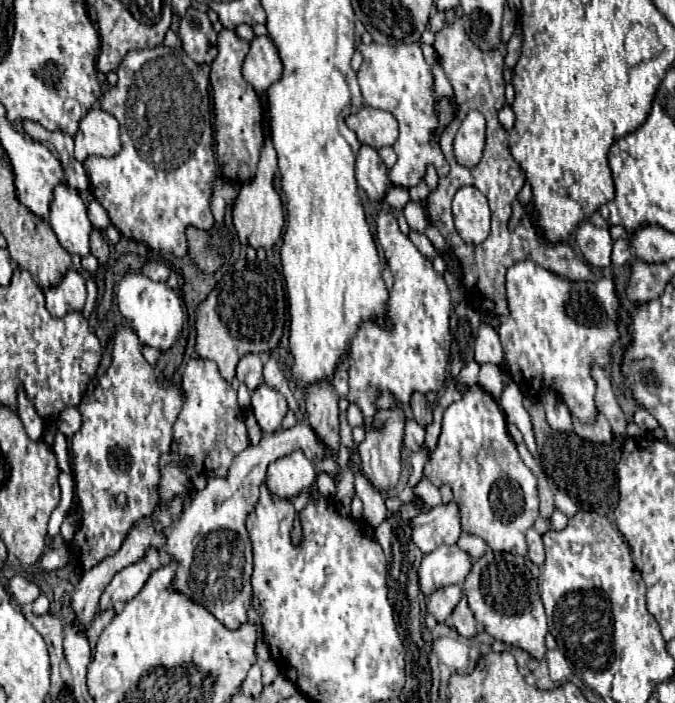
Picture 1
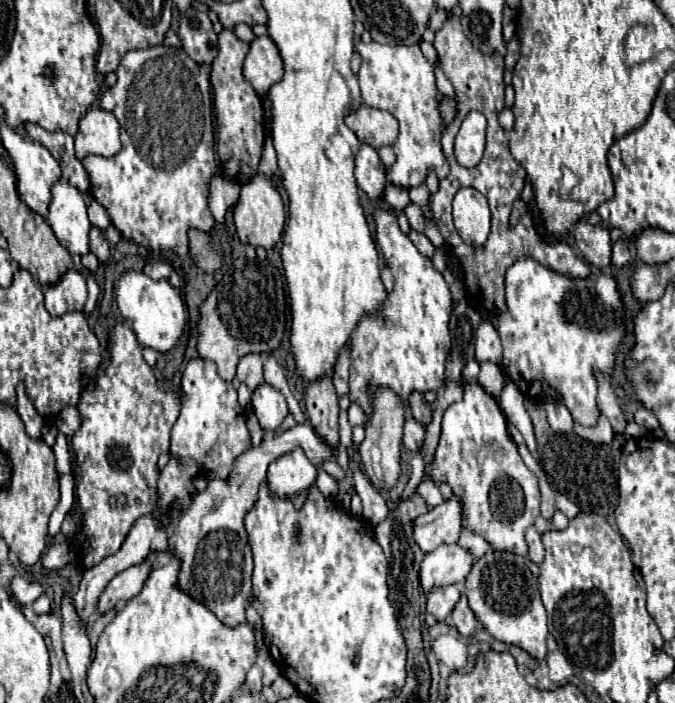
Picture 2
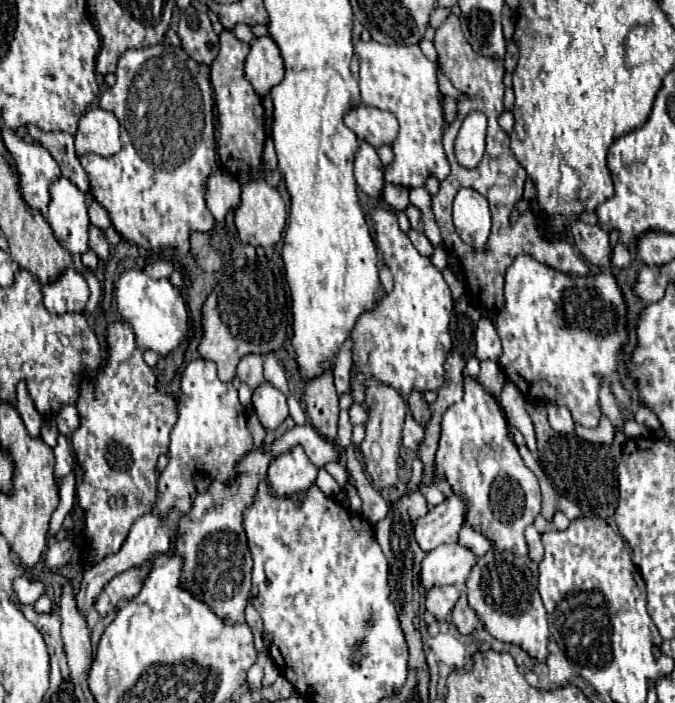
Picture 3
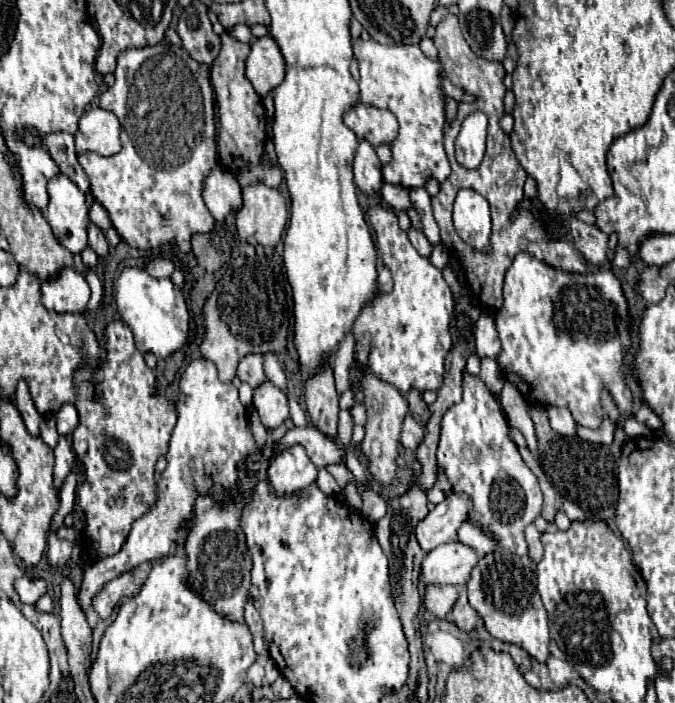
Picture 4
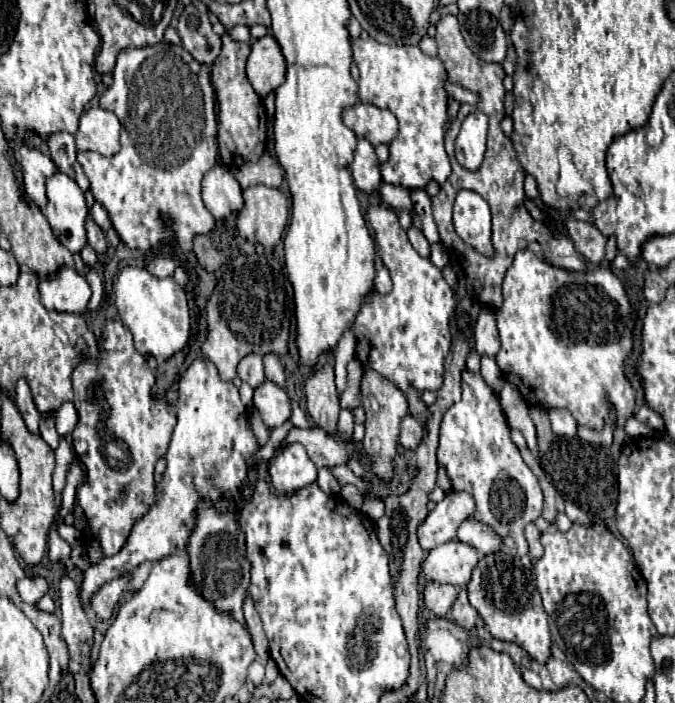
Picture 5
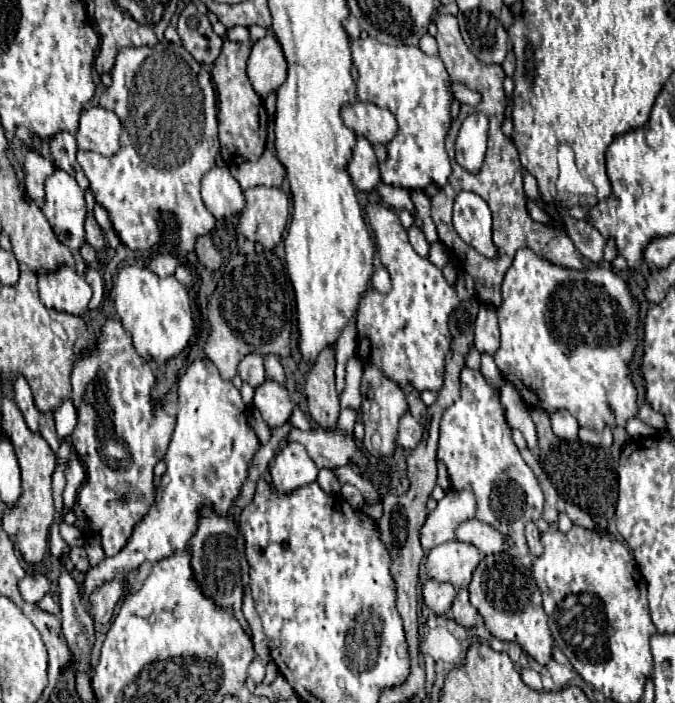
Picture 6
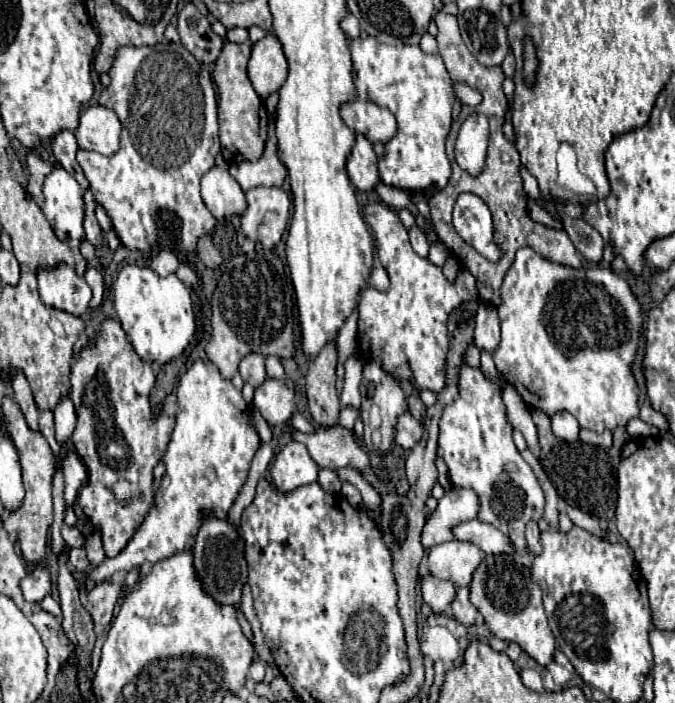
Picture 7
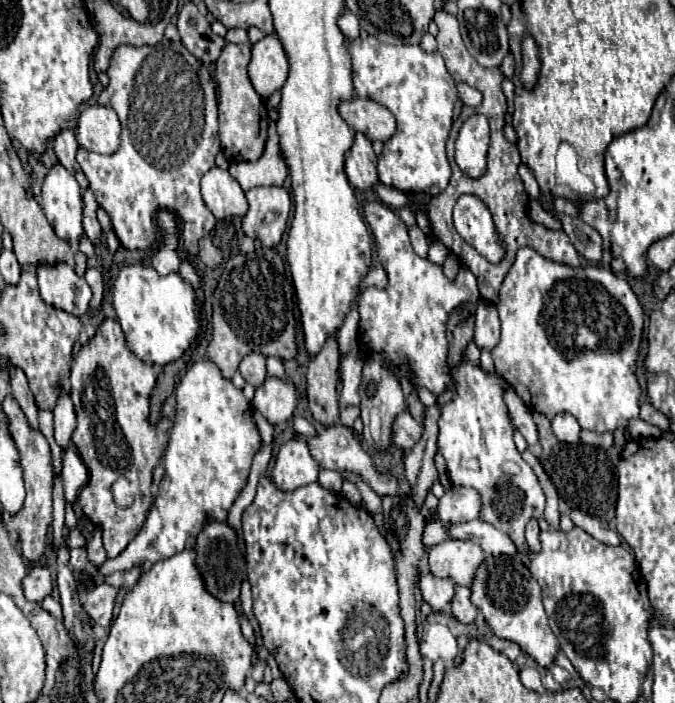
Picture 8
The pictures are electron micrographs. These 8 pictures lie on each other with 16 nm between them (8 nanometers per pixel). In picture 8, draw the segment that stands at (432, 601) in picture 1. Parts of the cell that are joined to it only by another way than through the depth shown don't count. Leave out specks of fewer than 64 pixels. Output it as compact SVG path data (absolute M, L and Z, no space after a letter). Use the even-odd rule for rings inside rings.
M424 572L424 574L420 574L420 592L422 592L424 602L428 602L434 612L442 612L452 602L454 582L436 578L434 574Z

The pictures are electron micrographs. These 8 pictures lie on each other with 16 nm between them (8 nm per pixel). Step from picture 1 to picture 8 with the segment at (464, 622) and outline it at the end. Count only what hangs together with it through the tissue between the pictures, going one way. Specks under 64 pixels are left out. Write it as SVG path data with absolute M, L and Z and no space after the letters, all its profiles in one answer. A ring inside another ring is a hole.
M456 586L456 596L450 604L450 612L456 620L460 620L462 624L472 624L476 614L478 614L478 608L470 602L470 588L462 588L462 586Z

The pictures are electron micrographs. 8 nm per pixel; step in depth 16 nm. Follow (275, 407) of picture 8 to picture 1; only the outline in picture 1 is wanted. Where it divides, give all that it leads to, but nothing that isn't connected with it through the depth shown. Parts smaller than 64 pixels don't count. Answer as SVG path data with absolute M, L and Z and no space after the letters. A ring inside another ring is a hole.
M260 384L250 398L250 406L252 412L258 420L258 426L264 434L268 432L276 432L282 426L282 420L286 416L288 404L284 400L284 396L280 392L276 392L274 388L268 388L266 384Z

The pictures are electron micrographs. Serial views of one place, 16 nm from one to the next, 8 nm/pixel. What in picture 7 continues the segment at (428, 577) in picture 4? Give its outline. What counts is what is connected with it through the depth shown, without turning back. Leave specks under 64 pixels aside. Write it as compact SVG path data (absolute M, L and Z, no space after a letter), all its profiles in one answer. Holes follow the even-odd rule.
M450 540L438 544L428 552L428 574L438 580L450 580L454 586L468 586L472 582L472 572L482 560L480 548L468 542Z

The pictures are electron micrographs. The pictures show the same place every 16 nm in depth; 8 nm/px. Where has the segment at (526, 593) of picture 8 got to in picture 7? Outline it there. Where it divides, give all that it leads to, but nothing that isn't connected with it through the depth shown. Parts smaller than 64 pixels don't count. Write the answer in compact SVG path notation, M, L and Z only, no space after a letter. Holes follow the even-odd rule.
M512 554L486 556L474 572L470 584L470 602L484 616L486 626L496 638L516 642L540 666L550 664L554 658L556 640L548 628L548 616L542 606L542 592L530 574L530 568L524 566L520 558Z

